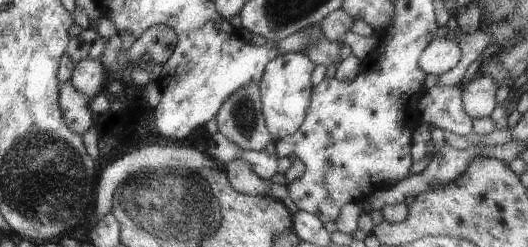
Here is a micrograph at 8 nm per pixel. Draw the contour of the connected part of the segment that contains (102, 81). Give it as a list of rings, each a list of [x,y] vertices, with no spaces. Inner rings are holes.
[[[98,59],[82,60],[75,66],[70,82],[81,94],[93,100],[107,87],[107,72],[108,70]]]

